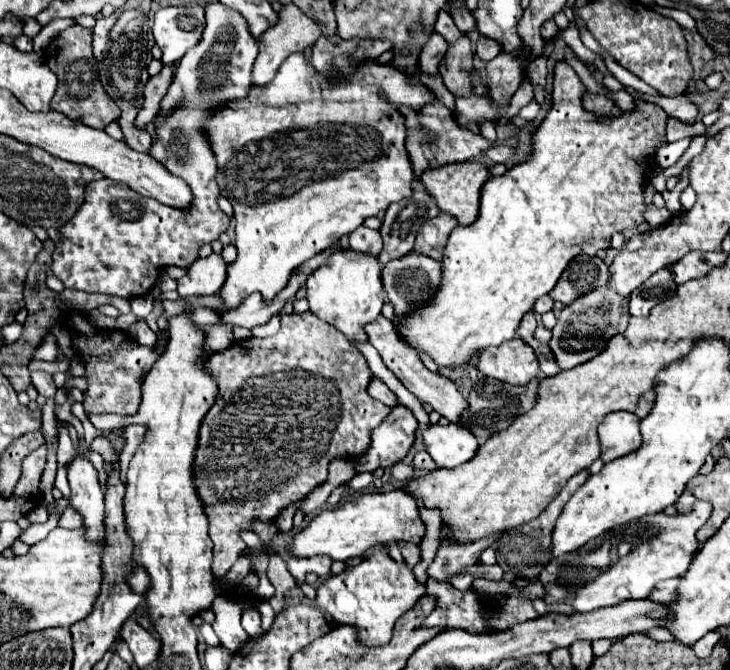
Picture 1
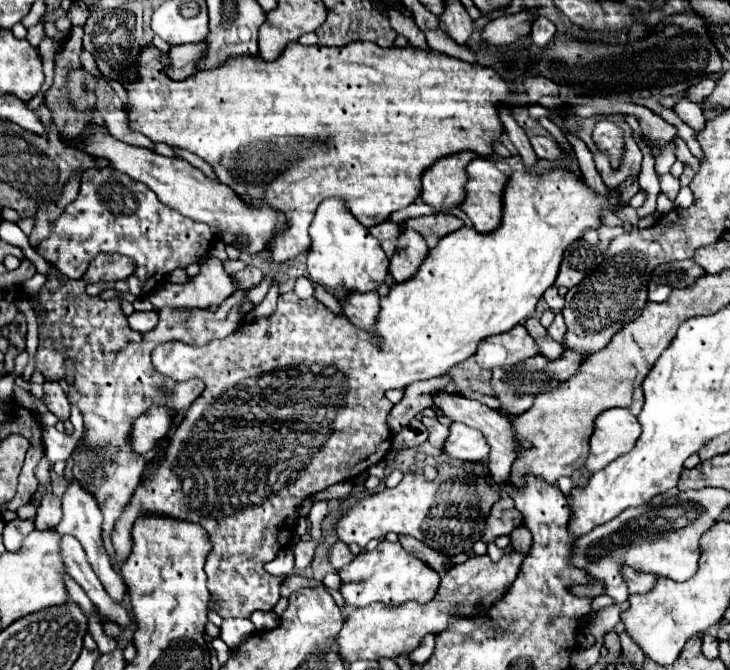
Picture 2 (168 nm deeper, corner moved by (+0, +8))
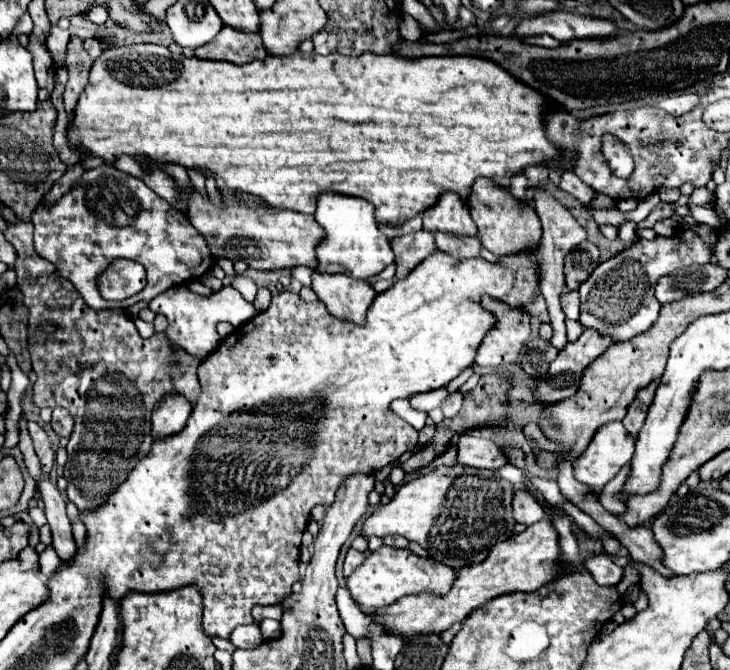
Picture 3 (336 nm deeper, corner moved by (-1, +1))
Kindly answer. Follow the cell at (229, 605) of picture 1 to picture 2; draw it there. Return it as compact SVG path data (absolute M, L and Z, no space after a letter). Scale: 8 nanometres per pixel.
M226 618L220 626L220 638L228 644L230 650L238 648L246 638L254 634L254 624L248 618Z

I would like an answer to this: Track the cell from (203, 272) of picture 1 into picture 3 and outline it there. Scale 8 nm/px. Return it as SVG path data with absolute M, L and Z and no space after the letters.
M179 285L179 287L171 287L167 291L163 291L163 295L157 295L149 307L155 311L155 313L163 313L169 321L169 327L165 331L169 343L181 347L183 351L187 351L189 355L197 357L197 359L205 359L207 355L211 355L221 337L215 329L215 325L219 321L227 321L231 325L243 325L247 323L249 319L253 319L257 315L253 303L247 303L241 293L233 287L223 287L221 291L215 291L211 297L201 297L193 291L189 291L185 285Z

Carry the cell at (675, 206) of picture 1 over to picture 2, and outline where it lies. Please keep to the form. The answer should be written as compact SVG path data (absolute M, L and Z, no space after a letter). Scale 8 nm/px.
M664 174L664 176L660 176L660 186L662 186L662 192L674 202L676 194L678 194L678 190L681 188L678 178L674 178L672 174Z

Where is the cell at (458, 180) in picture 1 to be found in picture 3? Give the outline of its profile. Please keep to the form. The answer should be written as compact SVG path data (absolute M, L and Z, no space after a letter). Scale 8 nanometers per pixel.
M477 179L469 199L471 217L479 229L479 241L495 255L517 255L521 251L537 251L541 245L541 221L535 209L517 201L509 191L493 187L489 179Z

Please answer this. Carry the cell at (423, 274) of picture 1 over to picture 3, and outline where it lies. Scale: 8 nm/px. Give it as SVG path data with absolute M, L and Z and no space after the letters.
M421 229L411 235L399 235L391 239L391 249L395 253L397 279L407 277L425 257L433 255L437 249L433 233Z

